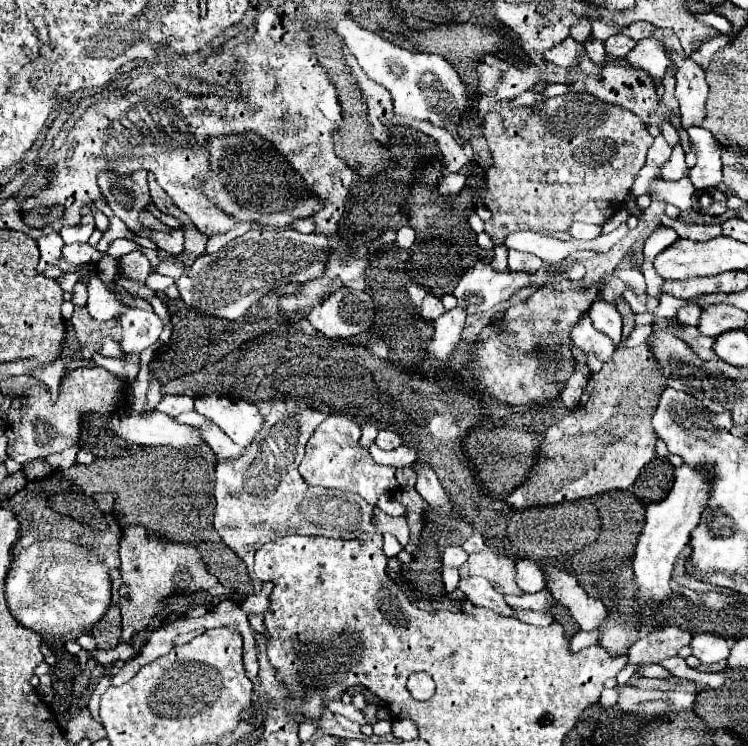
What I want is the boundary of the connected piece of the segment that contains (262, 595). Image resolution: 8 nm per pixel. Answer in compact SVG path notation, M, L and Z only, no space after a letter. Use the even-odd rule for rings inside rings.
M264 582L262 590L258 594L252 594L246 598L246 602L242 604L242 610L246 614L266 614L268 606L270 606L270 594L272 594L274 584L272 582Z

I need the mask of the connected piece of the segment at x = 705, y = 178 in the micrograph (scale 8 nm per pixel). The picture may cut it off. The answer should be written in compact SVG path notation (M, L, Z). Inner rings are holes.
M686 128L686 132L690 136L690 142L694 142L698 148L698 162L690 170L690 182L700 191L715 188L722 180L722 146L704 128Z

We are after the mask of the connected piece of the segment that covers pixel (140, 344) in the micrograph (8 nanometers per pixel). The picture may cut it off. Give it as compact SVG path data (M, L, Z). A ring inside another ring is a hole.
M136 308L120 314L120 326L120 350L124 354L142 354L146 348L156 344L158 336L162 334L162 320L158 318L158 314Z

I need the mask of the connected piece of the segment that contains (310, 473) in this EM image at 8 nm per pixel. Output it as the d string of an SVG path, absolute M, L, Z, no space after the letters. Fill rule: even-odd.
M342 414L328 416L312 434L312 438L306 444L306 454L300 464L302 478L312 486L324 486L324 488L338 488L344 492L360 494L368 504L376 504L378 496L384 492L390 492L396 486L394 468L392 466L380 466L372 460L368 450L364 450L360 444L360 426L352 422L350 418Z

